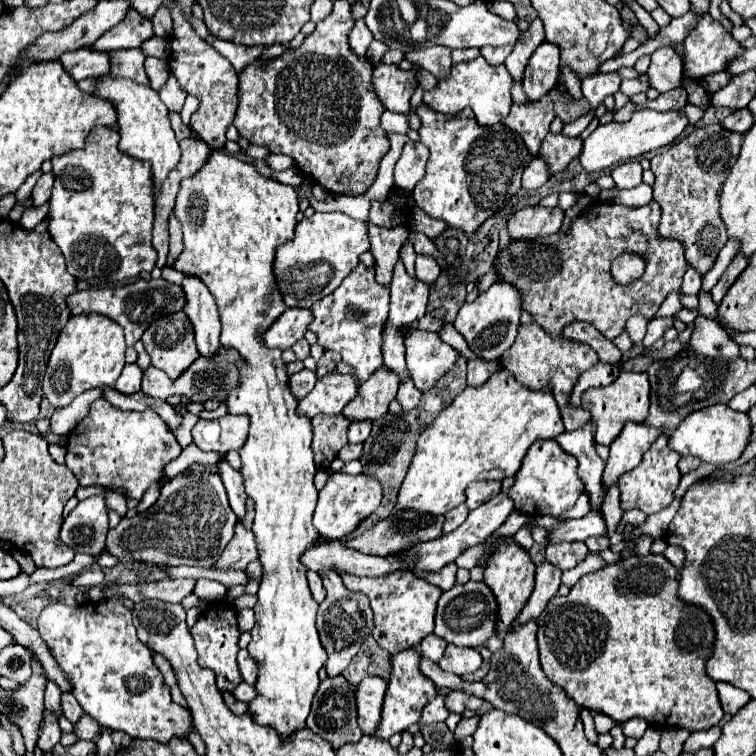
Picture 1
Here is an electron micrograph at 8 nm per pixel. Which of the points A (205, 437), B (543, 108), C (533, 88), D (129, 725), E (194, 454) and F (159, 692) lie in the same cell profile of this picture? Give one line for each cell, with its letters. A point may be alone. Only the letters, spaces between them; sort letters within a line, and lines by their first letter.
A
B
C
D F
E

